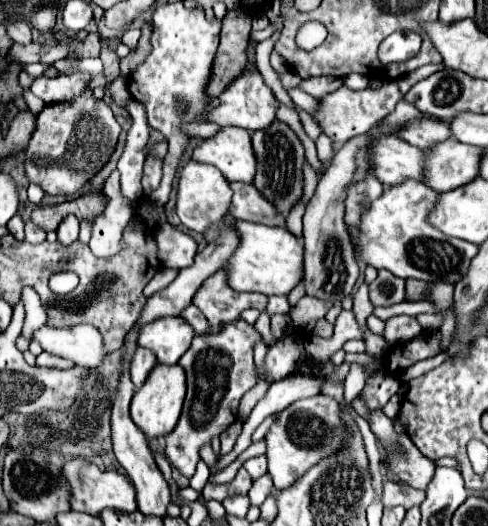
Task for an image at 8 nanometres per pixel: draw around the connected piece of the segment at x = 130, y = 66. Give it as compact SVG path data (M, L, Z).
M142 25L140 29L142 29L142 37L140 37L138 47L136 47L126 59L120 61L120 69L122 69L122 75L124 75L124 77L128 77L128 75L144 61L144 57L146 57L148 51L150 51L148 39L150 39L150 33L152 33L152 25Z

